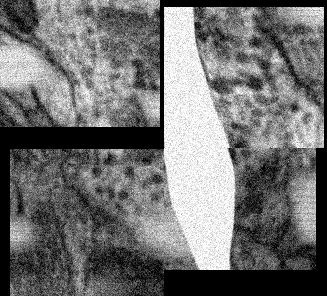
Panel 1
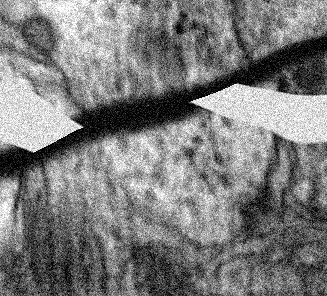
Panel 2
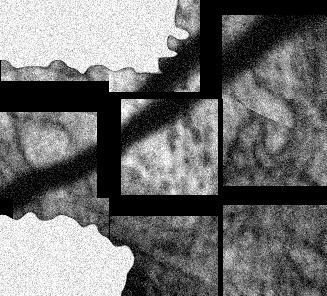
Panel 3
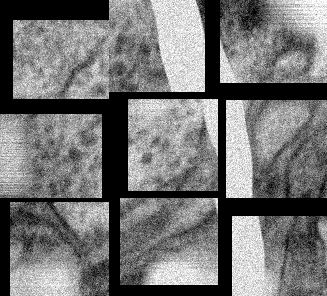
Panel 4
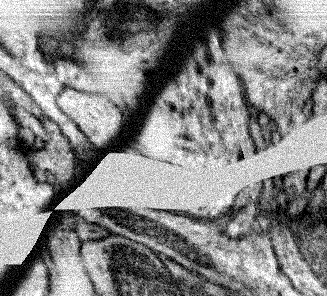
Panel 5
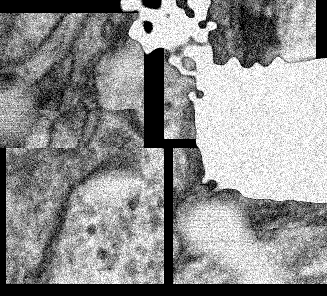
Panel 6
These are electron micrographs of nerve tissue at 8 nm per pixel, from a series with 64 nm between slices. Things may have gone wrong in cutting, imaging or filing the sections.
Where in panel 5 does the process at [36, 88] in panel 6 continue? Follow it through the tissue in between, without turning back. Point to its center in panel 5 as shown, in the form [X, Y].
[87, 231]

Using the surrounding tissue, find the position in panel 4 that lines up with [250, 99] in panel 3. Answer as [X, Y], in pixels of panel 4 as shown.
[48, 149]

